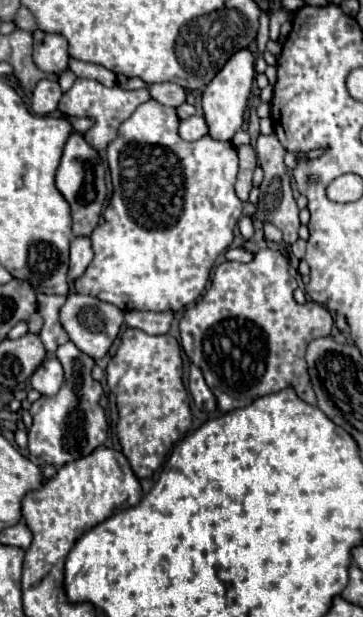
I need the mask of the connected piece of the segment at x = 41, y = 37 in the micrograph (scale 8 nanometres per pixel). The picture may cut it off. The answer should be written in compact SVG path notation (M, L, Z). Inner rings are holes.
M41 30L33 32L35 44L33 44L33 60L43 72L55 72L63 74L67 70L69 54L67 54L67 42L61 34L47 34Z

